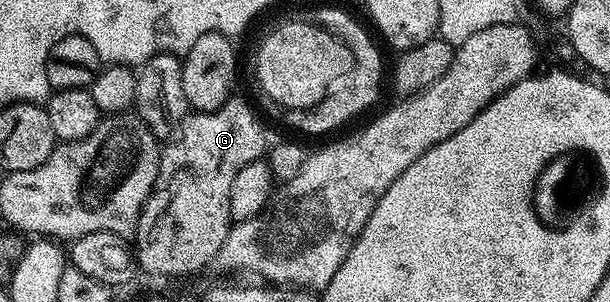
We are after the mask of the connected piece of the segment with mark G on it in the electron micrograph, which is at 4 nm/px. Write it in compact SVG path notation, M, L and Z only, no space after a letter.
M233 100L217 116L200 117L192 112L167 137L160 154L160 167L164 170L172 168L172 177L168 180L168 205L164 208L164 217L153 226L148 240L134 248L143 275L145 272L148 276L192 276L202 271L215 256L217 259L221 255L228 230L234 223L230 214L230 186L234 186L234 178L242 166L261 159L270 148L270 132L253 119L252 107L248 100L243 103Z

